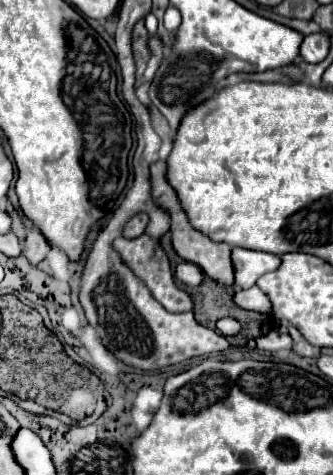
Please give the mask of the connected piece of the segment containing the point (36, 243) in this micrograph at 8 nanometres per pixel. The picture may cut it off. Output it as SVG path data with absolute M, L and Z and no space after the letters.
M31 230L25 238L25 248L23 248L23 256L29 260L31 266L37 266L45 256L47 252L51 250L51 246L47 244L47 240L43 238L43 234L39 234L39 230Z

